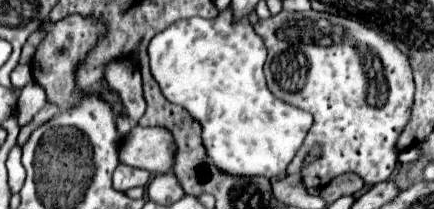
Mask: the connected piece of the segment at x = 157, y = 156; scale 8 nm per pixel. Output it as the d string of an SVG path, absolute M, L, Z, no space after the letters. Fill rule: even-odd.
M134 126L120 142L120 162L132 168L144 168L150 174L172 170L174 138L166 128Z

